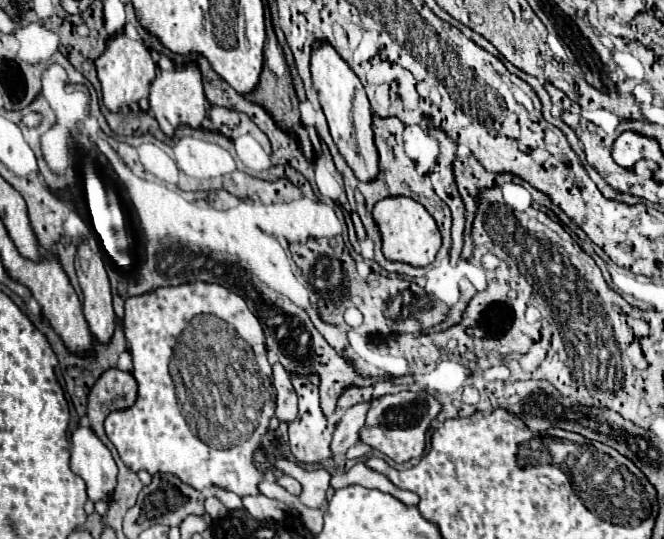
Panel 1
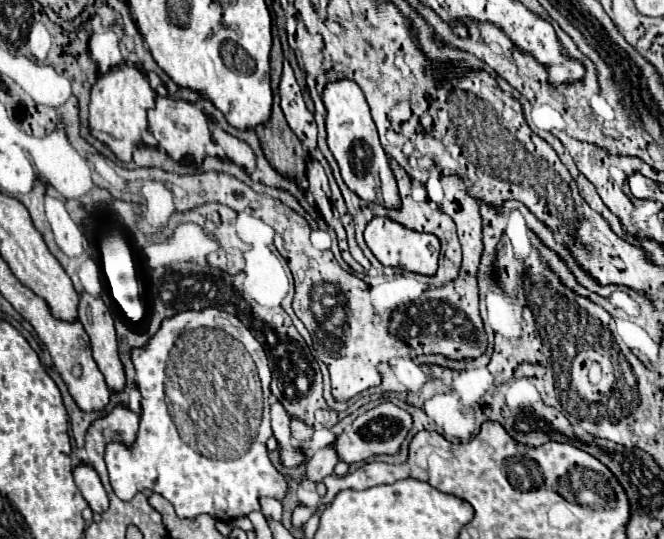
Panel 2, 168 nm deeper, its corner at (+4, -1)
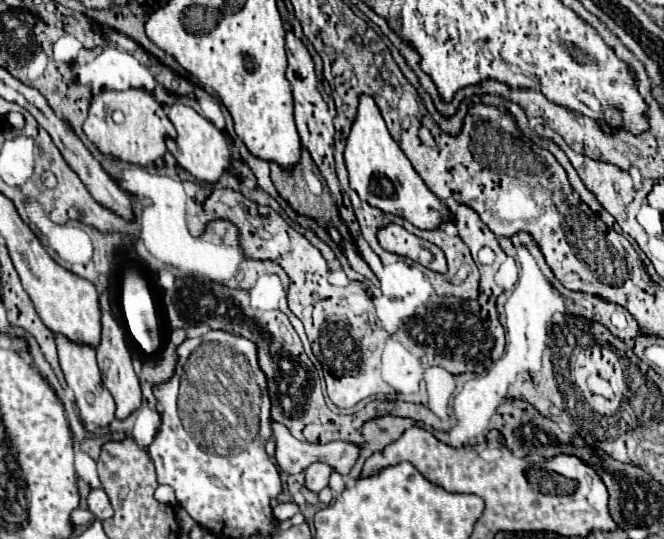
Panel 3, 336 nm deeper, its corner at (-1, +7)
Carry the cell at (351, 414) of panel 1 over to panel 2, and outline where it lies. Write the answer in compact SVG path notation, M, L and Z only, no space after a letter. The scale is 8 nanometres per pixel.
M328 444L320 448L308 462L306 476L314 482L322 482L324 476L330 476L334 472L334 466L338 462L338 452L334 452L334 444Z

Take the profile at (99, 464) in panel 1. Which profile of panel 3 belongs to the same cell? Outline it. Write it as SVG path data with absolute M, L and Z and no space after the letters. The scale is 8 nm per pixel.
M103 488L91 490L87 504L89 504L89 510L93 512L93 516L97 520L101 520L101 522L113 516L113 506L111 506L111 502L109 502L109 498L107 498L107 494L105 494Z

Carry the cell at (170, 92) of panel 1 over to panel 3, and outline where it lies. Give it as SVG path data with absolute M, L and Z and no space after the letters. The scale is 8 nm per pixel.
M183 104L171 106L167 116L173 122L173 126L177 128L177 140L171 140L167 144L169 152L175 156L177 164L181 168L185 168L189 174L193 174L199 182L215 184L231 164L231 150L229 150L229 142L225 144L227 138L223 136L223 132L219 132L213 126L213 122L209 122L207 118L197 114L193 108L183 106Z

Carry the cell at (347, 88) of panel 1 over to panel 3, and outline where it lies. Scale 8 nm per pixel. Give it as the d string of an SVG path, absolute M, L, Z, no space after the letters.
M371 96L359 98L357 118L353 122L351 134L347 136L345 148L345 166L349 172L351 188L359 194L359 198L383 212L401 216L409 220L413 226L423 230L437 230L445 220L443 202L425 186L421 176L415 172L399 144L391 138L385 120L375 106Z

